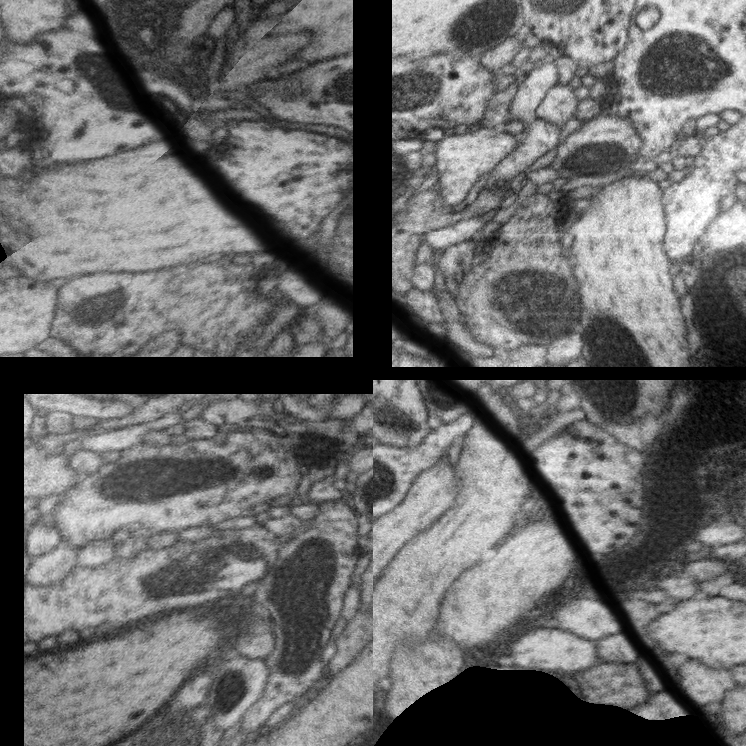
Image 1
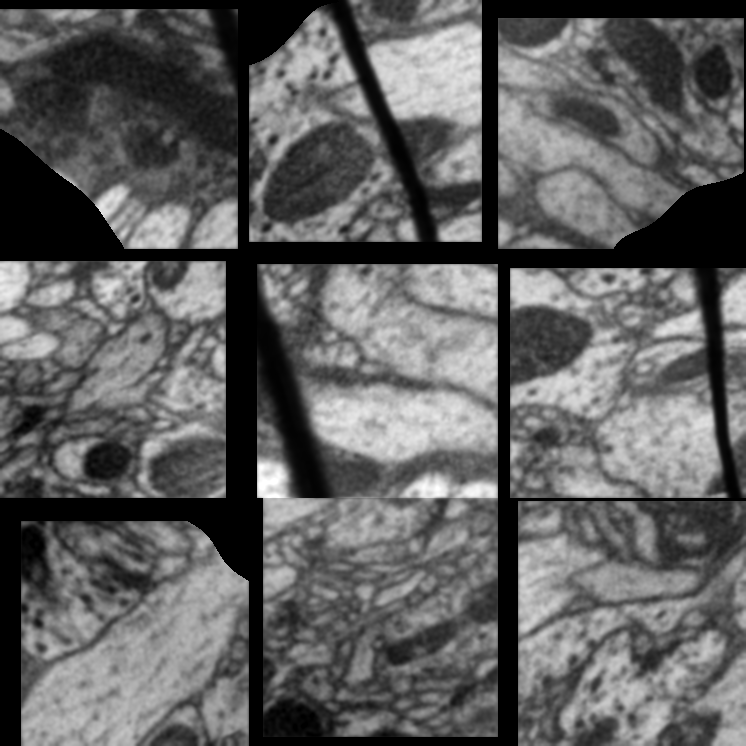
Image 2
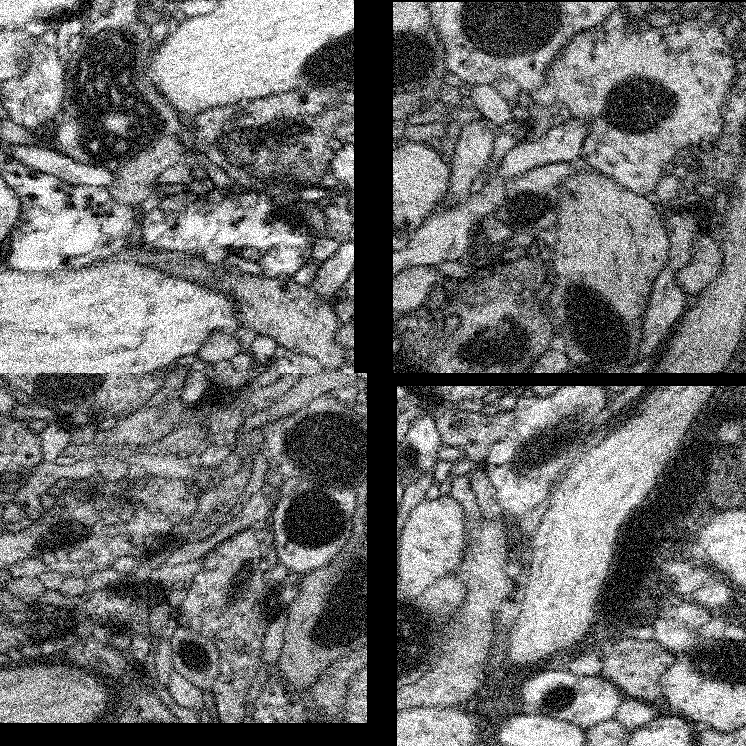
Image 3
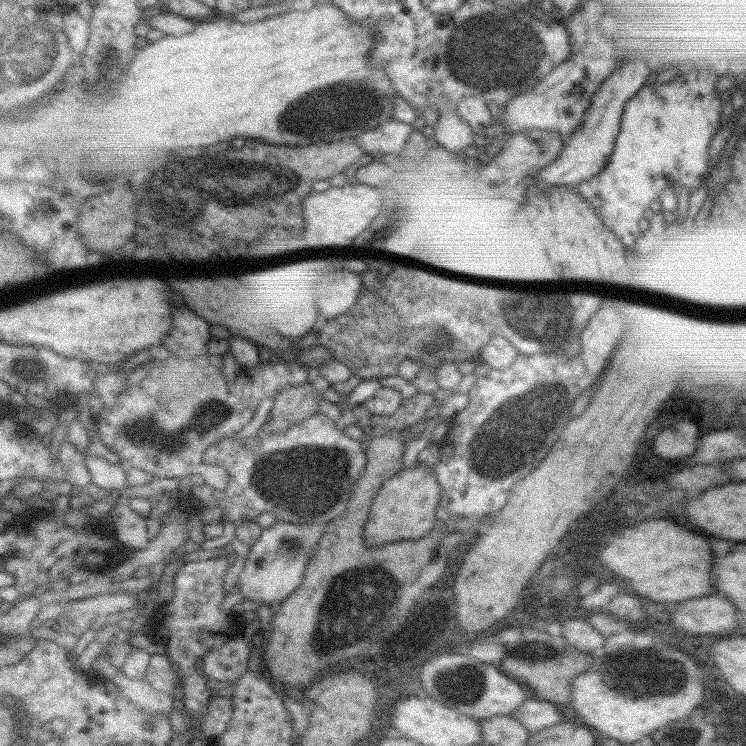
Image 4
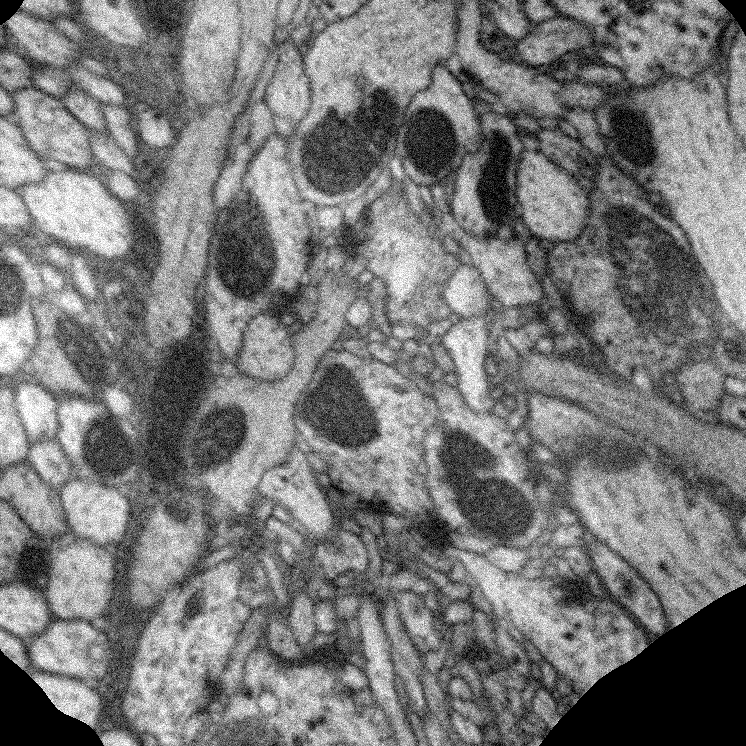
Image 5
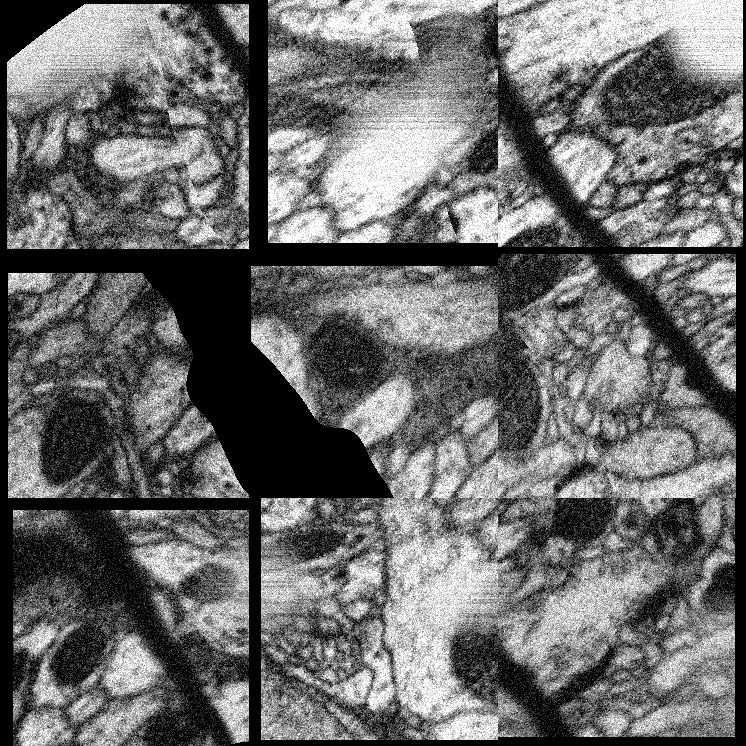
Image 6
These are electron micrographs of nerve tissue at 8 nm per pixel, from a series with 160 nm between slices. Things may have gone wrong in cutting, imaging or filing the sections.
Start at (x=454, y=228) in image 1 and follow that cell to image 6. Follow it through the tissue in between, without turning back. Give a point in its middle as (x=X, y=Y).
(x=637, y=265)

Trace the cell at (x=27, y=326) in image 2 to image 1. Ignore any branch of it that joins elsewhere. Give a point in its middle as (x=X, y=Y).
(x=536, y=139)

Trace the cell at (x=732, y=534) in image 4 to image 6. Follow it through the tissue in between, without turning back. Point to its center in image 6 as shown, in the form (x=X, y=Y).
(x=487, y=489)

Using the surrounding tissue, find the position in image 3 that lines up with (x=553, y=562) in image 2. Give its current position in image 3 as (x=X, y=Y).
(x=233, y=47)

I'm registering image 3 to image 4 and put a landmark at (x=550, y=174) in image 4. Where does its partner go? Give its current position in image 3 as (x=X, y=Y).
(x=567, y=130)

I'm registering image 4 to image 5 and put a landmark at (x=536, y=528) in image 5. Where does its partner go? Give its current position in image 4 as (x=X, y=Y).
(x=94, y=405)

